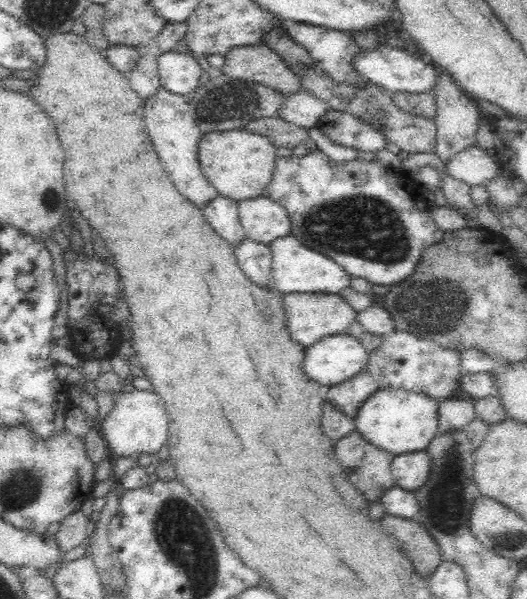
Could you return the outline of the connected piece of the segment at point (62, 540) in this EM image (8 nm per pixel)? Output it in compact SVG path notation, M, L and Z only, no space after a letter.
M78 510L66 515L66 518L60 521L60 527L54 539L60 551L66 553L77 546L82 546L88 540L91 530L92 524L89 517Z

